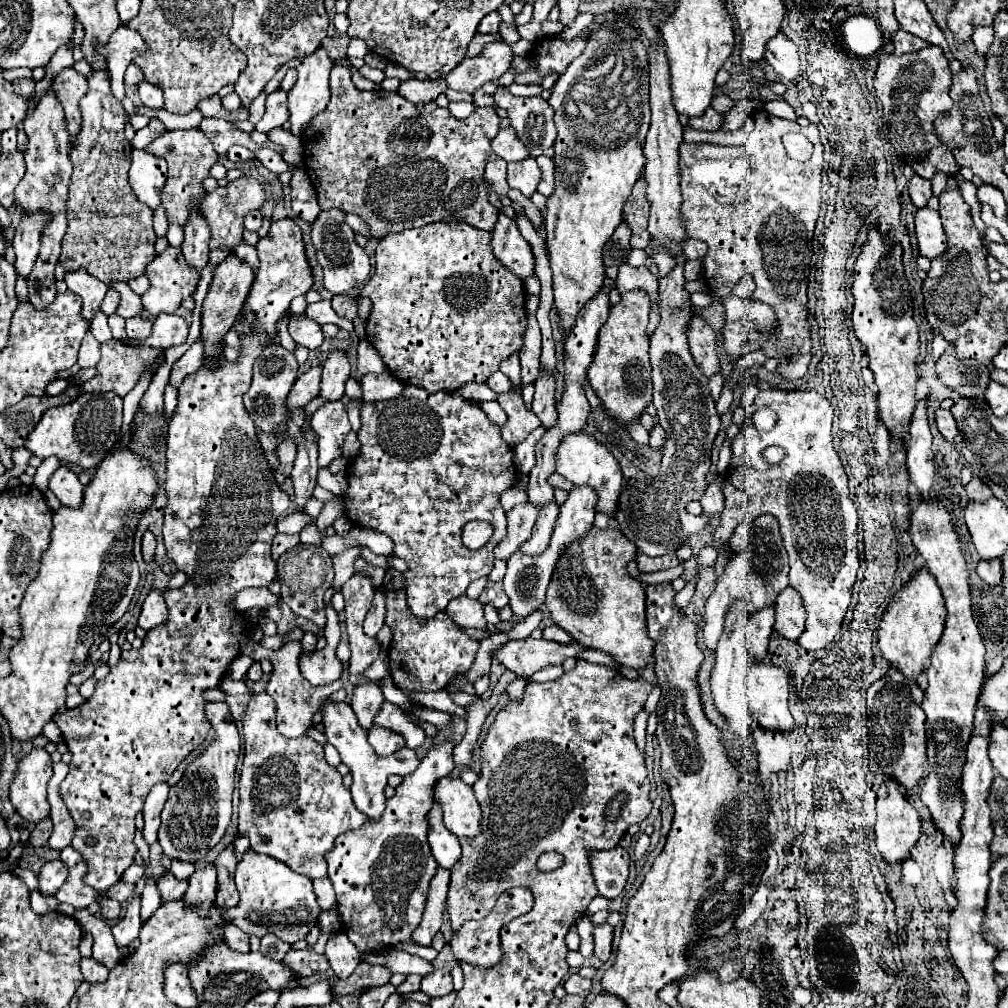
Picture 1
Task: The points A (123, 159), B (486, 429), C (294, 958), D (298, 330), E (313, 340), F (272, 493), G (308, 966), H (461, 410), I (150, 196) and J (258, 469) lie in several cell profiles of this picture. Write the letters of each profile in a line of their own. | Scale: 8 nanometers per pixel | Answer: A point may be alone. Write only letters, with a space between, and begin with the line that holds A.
A
B H
C G
D E
F J
I

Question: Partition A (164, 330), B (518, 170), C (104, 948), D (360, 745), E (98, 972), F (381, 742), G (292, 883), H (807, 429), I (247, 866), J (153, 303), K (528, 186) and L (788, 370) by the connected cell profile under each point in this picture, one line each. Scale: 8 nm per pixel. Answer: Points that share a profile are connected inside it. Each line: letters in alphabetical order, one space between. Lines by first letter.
A
B K
C
D
E
F
G I
H
J
L

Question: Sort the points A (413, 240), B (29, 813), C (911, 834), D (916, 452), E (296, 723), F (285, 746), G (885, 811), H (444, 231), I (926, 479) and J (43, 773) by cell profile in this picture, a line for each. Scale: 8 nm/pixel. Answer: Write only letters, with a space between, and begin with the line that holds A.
A H
B J
C G
D I
E
F

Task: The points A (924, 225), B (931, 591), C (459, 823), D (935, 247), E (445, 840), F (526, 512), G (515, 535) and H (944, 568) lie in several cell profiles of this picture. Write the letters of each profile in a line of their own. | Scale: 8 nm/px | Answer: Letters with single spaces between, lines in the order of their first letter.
A D
B
C
E
F G
H

